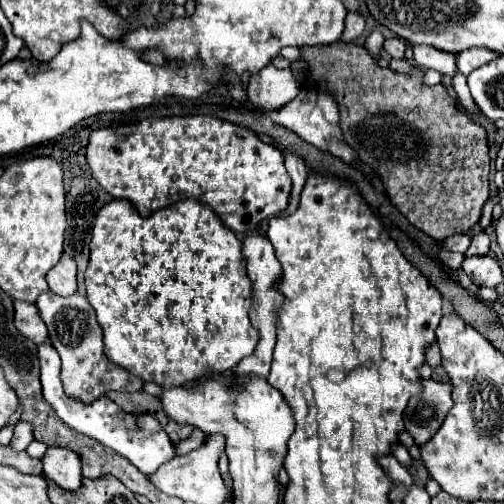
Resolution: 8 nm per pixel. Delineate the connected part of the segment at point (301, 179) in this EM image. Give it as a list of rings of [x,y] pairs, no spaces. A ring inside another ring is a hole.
[[[286,151],[286,169],[292,177],[292,195],[290,195],[290,203],[288,203],[288,209],[280,215],[290,215],[296,211],[296,205],[298,205],[298,199],[300,199],[300,191],[306,183],[306,177],[308,177],[308,167],[304,163],[304,159],[298,155],[298,153],[292,153],[292,151]]]

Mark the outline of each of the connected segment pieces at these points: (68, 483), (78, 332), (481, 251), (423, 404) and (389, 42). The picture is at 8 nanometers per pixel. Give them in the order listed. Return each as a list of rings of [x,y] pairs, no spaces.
[[[48,447],[44,459],[44,475],[66,491],[76,491],[82,483],[82,463],[68,447]]]
[[[46,291],[38,297],[36,307],[40,311],[42,321],[48,327],[48,339],[62,359],[60,379],[62,379],[64,391],[70,397],[82,403],[92,403],[94,399],[102,397],[106,391],[140,391],[142,389],[144,381],[140,377],[134,377],[122,367],[116,367],[116,363],[112,363],[104,355],[102,331],[96,321],[96,313],[90,307],[86,297],[78,293],[70,297],[60,297],[52,291]]]
[[[478,231],[474,237],[472,237],[472,243],[466,251],[466,255],[486,255],[490,251],[490,239],[484,231]]]
[[[428,379],[422,383],[424,385],[424,391],[420,397],[412,397],[408,401],[408,407],[404,411],[404,425],[406,425],[406,431],[414,437],[416,445],[424,445],[428,439],[432,439],[432,435],[440,429],[446,413],[450,411],[452,407],[452,385],[450,383],[438,383],[434,379]]]
[[[400,37],[386,39],[386,41],[384,41],[384,49],[386,49],[386,53],[388,53],[390,57],[394,57],[394,59],[404,59],[404,49],[406,49],[406,45],[404,45],[404,41],[402,41]]]

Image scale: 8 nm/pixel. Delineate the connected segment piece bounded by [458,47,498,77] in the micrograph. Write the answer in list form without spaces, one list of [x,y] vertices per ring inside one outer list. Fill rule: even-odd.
[[[480,47],[468,49],[468,51],[458,53],[458,69],[460,69],[462,75],[468,77],[474,69],[490,63],[496,57],[498,57],[498,53],[496,51],[490,51],[490,49],[480,49]]]

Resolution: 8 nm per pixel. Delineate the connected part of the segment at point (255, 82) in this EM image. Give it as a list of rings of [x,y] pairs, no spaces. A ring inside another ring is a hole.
[[[266,65],[248,83],[248,101],[262,111],[278,111],[284,103],[290,103],[300,93],[300,83],[294,79],[290,69],[276,69]]]

